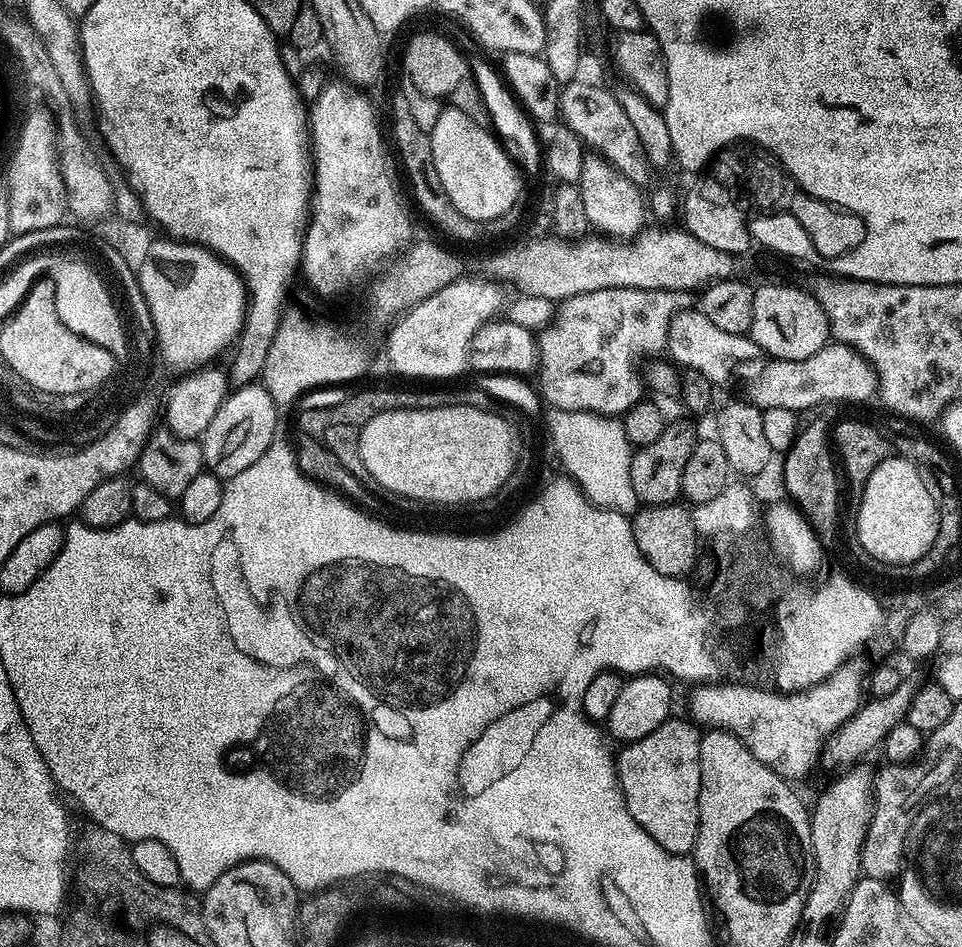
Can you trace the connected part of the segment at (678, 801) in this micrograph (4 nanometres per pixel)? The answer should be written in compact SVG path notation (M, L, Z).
M670 718L654 734L646 738L625 743L615 757L616 776L620 779L620 789L626 806L667 852L688 854L696 847L698 826L700 825L700 737L701 729L691 719Z

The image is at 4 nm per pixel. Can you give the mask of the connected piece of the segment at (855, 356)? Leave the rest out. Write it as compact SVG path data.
M839 342L825 344L818 354L810 354L805 360L772 360L763 370L756 385L752 388L751 403L763 410L770 406L786 406L786 410L803 413L803 408L812 408L815 404L824 404L827 400L868 400L878 392L878 379L875 367L861 352Z

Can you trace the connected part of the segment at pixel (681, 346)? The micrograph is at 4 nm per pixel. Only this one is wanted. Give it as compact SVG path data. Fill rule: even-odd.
M699 310L679 312L673 315L668 327L666 352L667 355L673 356L671 359L681 369L696 370L711 380L713 385L720 386L731 378L732 371L739 364L748 364L751 360L761 359L760 348L752 341L751 335L726 334L726 330L718 330L718 326L714 326L714 322L710 322L710 318L703 316Z

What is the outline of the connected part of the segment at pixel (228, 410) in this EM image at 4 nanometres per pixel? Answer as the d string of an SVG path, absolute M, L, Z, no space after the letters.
M253 382L229 391L222 406L218 406L218 414L214 414L214 422L210 422L202 437L207 471L227 478L242 474L246 466L258 462L258 458L262 458L264 451L277 439L276 412L278 406L263 383Z

